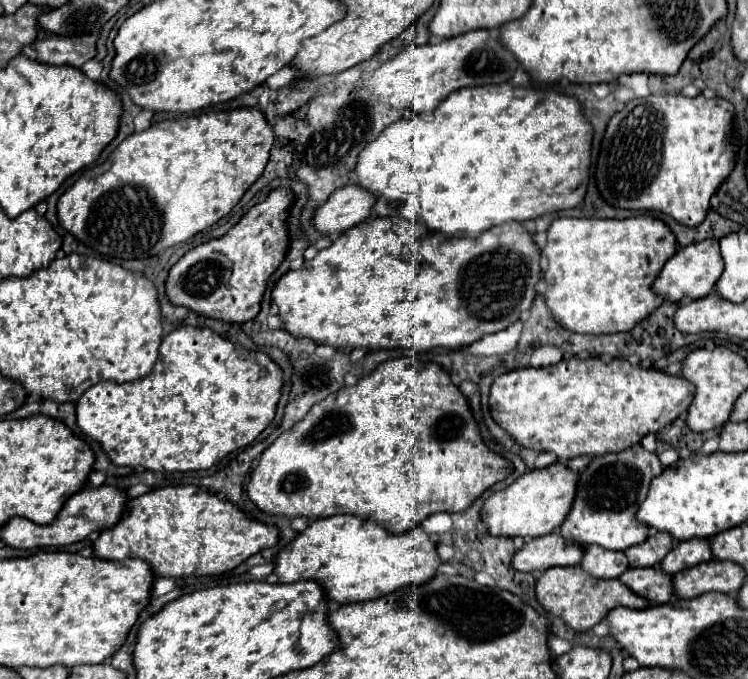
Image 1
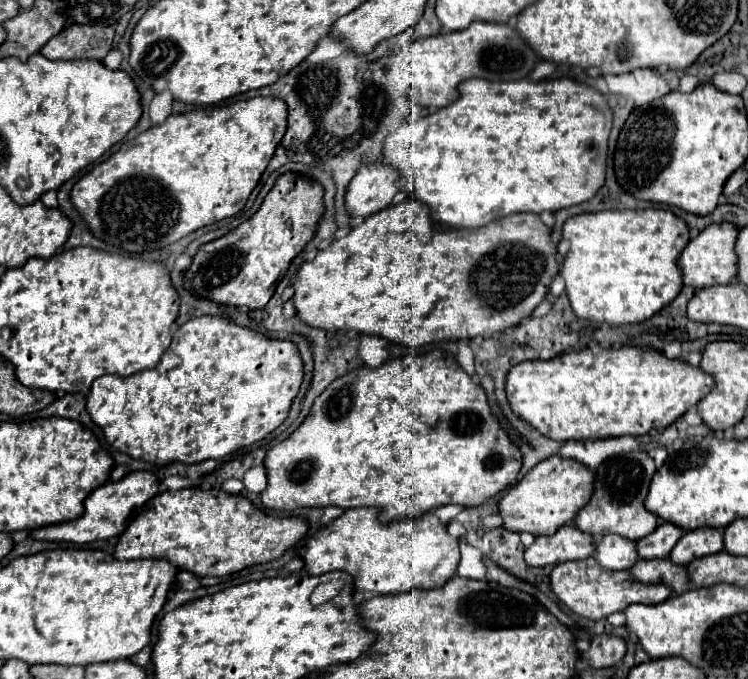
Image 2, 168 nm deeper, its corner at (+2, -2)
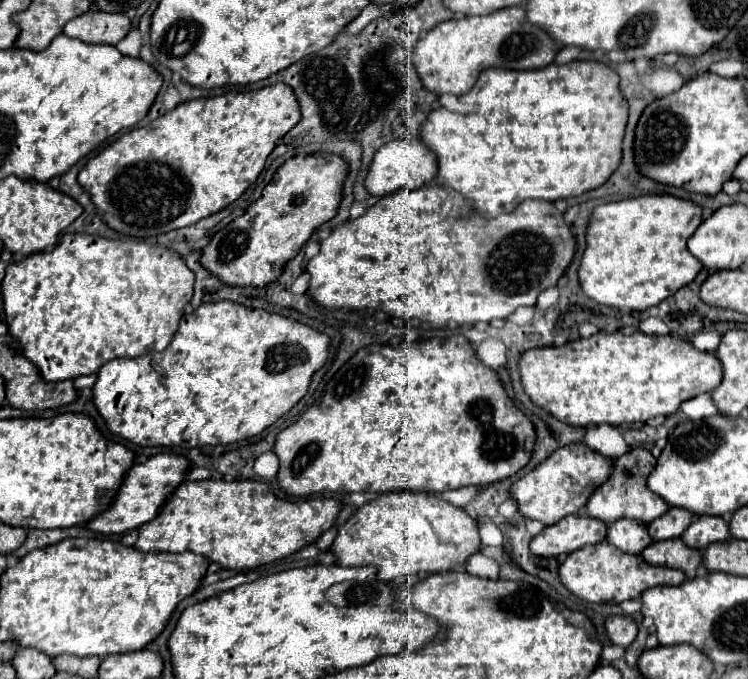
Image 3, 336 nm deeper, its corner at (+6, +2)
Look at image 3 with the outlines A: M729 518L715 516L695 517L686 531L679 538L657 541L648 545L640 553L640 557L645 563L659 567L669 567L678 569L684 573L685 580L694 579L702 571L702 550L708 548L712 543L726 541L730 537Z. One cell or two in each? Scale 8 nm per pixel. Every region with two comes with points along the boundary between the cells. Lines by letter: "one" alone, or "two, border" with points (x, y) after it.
A: two, border (679, 537), (687, 546), (701, 551)

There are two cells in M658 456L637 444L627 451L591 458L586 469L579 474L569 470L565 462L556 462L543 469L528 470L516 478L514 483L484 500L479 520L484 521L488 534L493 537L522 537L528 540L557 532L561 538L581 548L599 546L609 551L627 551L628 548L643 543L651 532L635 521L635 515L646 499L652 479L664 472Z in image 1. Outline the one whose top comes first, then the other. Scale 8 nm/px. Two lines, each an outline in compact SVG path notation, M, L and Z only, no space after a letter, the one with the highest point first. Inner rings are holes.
M637 444L627 451L591 458L586 469L577 474L575 499L557 534L581 548L599 546L609 551L623 552L643 543L651 531L636 522L635 515L652 479L664 472L658 456Z
M556 462L543 467L543 469L528 470L527 473L516 478L514 483L501 491L492 493L488 499L484 500L479 520L484 521L488 534L493 537L522 537L524 540L528 540L541 535L549 535L557 532L561 523L568 516L573 499L575 499L576 486L577 473L569 470L565 462Z

